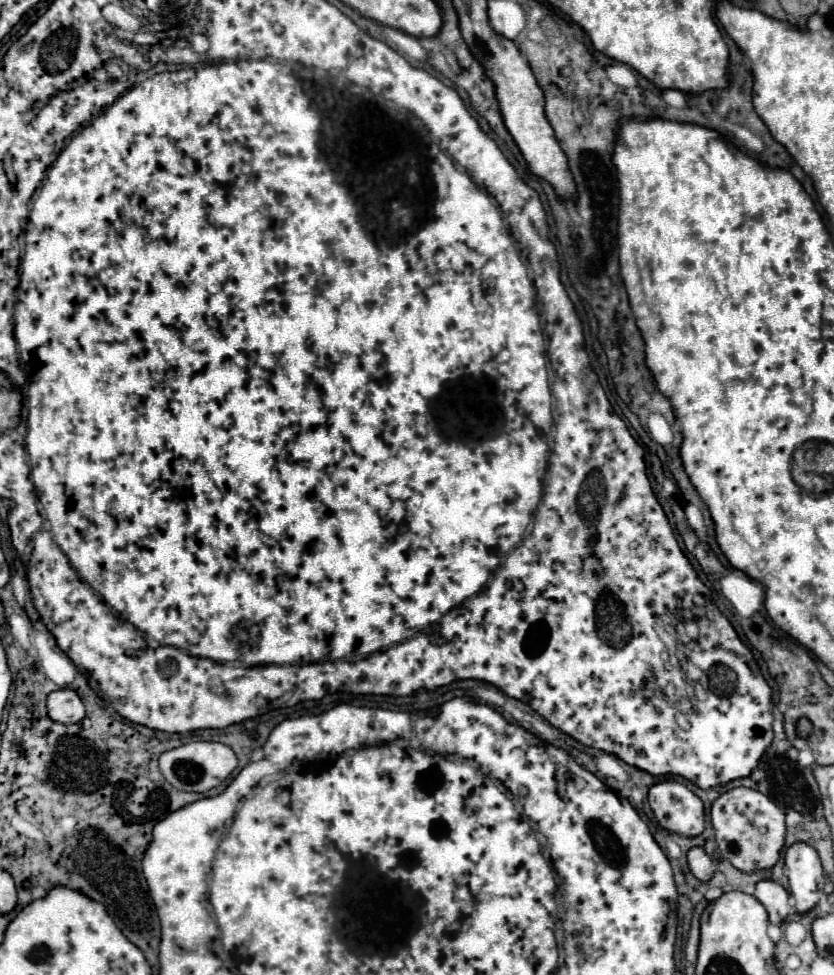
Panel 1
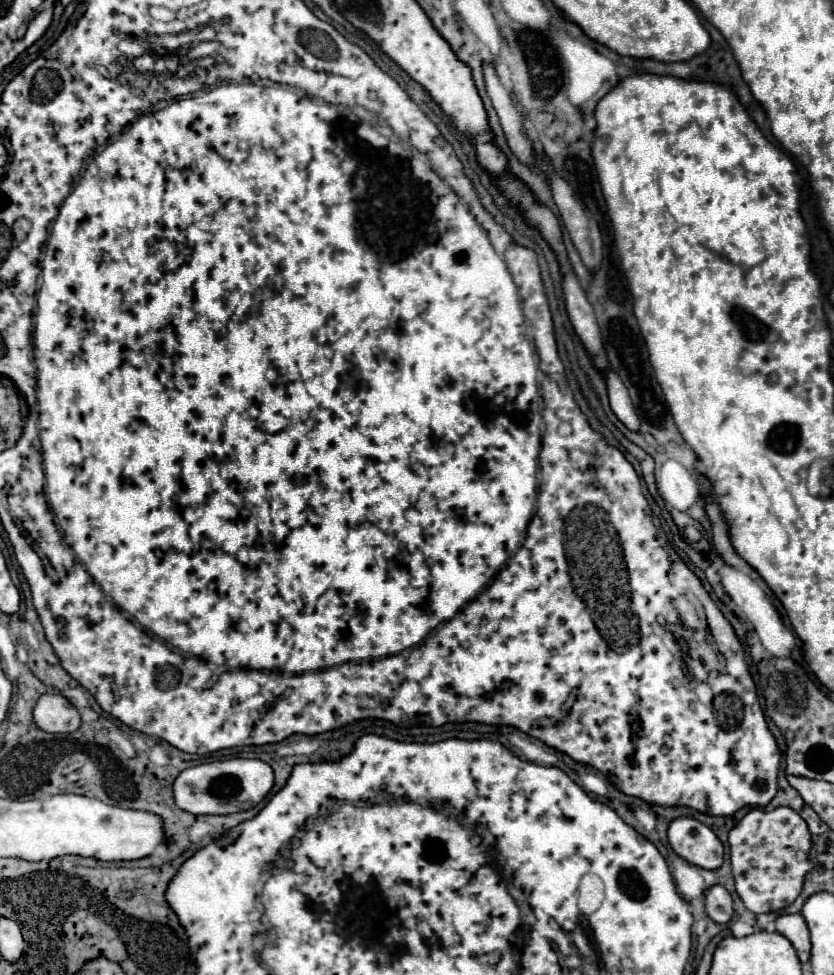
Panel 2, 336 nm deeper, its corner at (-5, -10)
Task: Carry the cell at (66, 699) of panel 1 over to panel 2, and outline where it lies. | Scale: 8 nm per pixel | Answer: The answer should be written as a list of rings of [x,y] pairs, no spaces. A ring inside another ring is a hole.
[[[59,693],[39,697],[33,709],[33,721],[47,733],[73,733],[81,725],[77,709]]]

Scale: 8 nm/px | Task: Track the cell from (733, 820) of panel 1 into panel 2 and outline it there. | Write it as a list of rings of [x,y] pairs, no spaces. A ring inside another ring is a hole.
[[[777,807],[773,811],[749,811],[729,833],[731,869],[735,889],[753,913],[771,913],[789,907],[801,893],[805,875],[813,871],[809,859],[811,833],[807,823],[791,807]]]

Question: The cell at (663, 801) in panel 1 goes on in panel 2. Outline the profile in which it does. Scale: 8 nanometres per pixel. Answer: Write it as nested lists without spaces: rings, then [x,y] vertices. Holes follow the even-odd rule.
[[[679,817],[669,825],[669,843],[691,865],[715,871],[723,863],[723,843],[709,827],[691,817]]]

